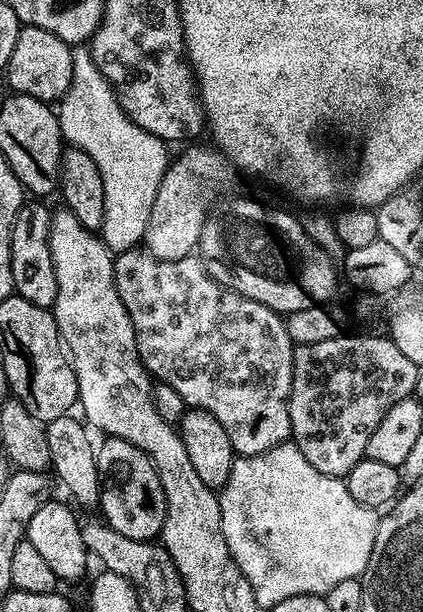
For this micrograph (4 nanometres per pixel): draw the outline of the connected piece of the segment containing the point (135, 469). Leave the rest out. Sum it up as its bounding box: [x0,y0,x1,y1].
[96,436,168,541]

